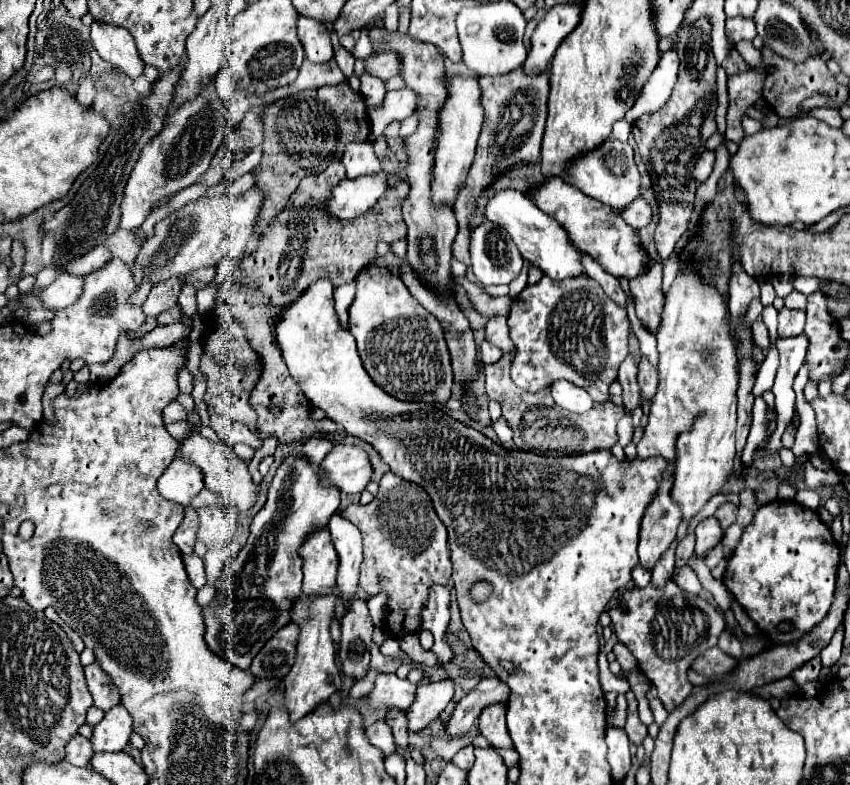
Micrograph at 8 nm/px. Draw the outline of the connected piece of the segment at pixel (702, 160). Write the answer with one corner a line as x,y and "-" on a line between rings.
704,150
704,154
698,158
698,162
696,162
696,168
694,168
694,180
698,180
698,182
704,182
708,176
710,176
710,172
712,172
712,166
714,166
714,152
712,150

